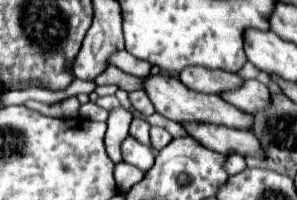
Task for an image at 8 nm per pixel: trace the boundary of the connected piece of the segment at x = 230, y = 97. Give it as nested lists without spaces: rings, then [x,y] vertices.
[[[246,80],[238,90],[228,90],[220,96],[248,114],[254,114],[254,110],[264,110],[266,106],[270,106],[270,92],[258,80]]]

